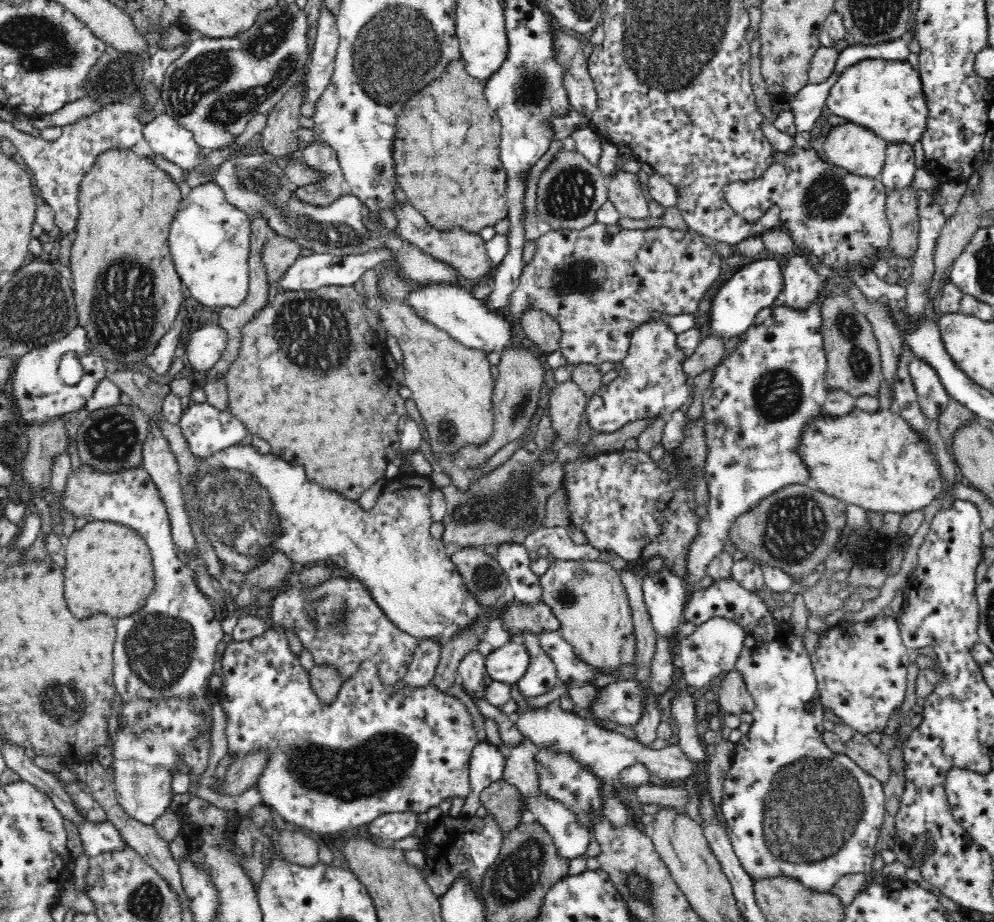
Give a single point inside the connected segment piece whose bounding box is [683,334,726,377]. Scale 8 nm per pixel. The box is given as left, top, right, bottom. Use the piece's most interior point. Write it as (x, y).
(713, 348)

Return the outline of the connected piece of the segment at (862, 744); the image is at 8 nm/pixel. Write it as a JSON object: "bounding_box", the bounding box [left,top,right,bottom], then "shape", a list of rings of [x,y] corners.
{"bounding_box":[845,732,891,784],"shape":[[[858,732],[845,745],[845,754],[854,759],[858,766],[882,784],[888,780],[891,769],[889,767],[889,752],[882,752],[882,748],[876,746],[876,743],[870,740],[867,735]]]}

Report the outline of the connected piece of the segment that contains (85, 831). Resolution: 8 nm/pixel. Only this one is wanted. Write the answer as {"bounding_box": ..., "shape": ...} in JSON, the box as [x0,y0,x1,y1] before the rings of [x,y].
{"bounding_box":[76,822,129,858],"shape":[[[90,822],[84,826],[76,826],[82,840],[84,854],[94,858],[104,852],[124,852],[129,847],[123,840],[122,832],[111,822]]]}

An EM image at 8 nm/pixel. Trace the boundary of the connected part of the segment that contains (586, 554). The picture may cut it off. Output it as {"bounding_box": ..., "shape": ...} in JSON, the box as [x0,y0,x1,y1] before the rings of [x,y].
{"bounding_box":[522,526,600,560],"shape":[[[565,526],[536,529],[526,535],[522,545],[532,554],[535,554],[540,546],[548,548],[551,559],[558,560],[598,560],[600,556],[600,550],[588,542],[575,544]]]}

